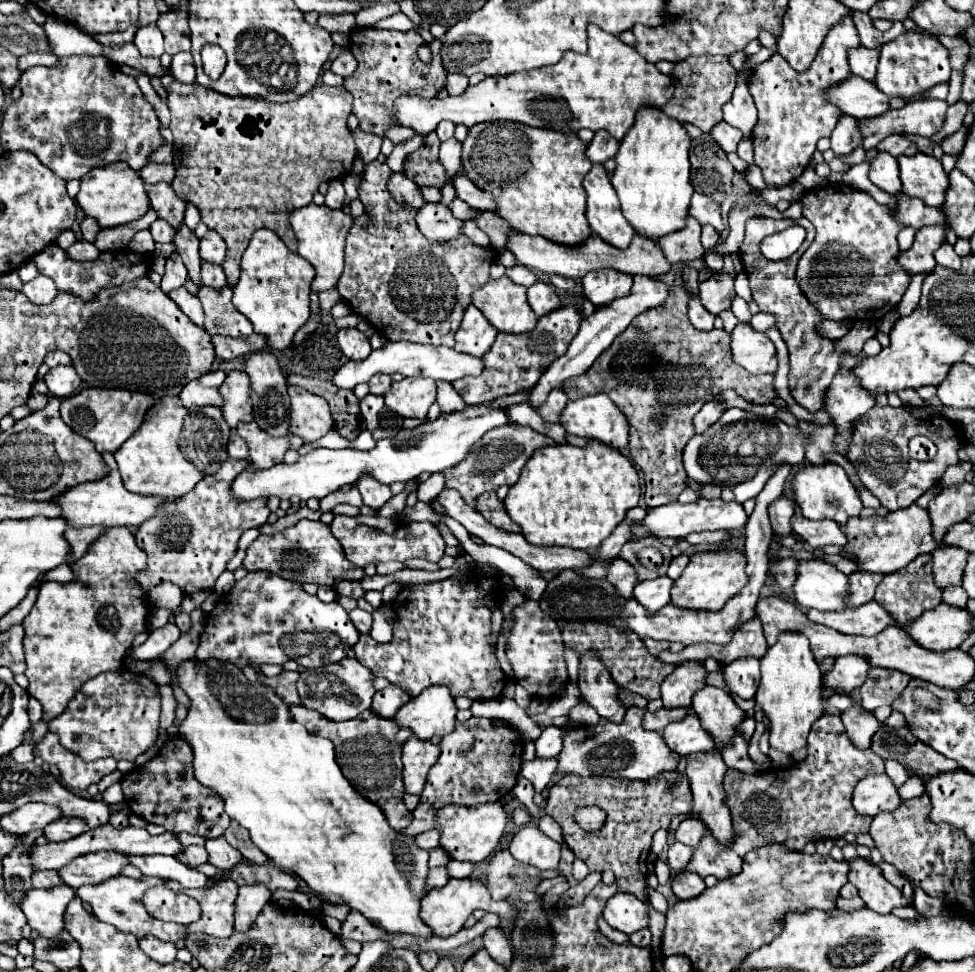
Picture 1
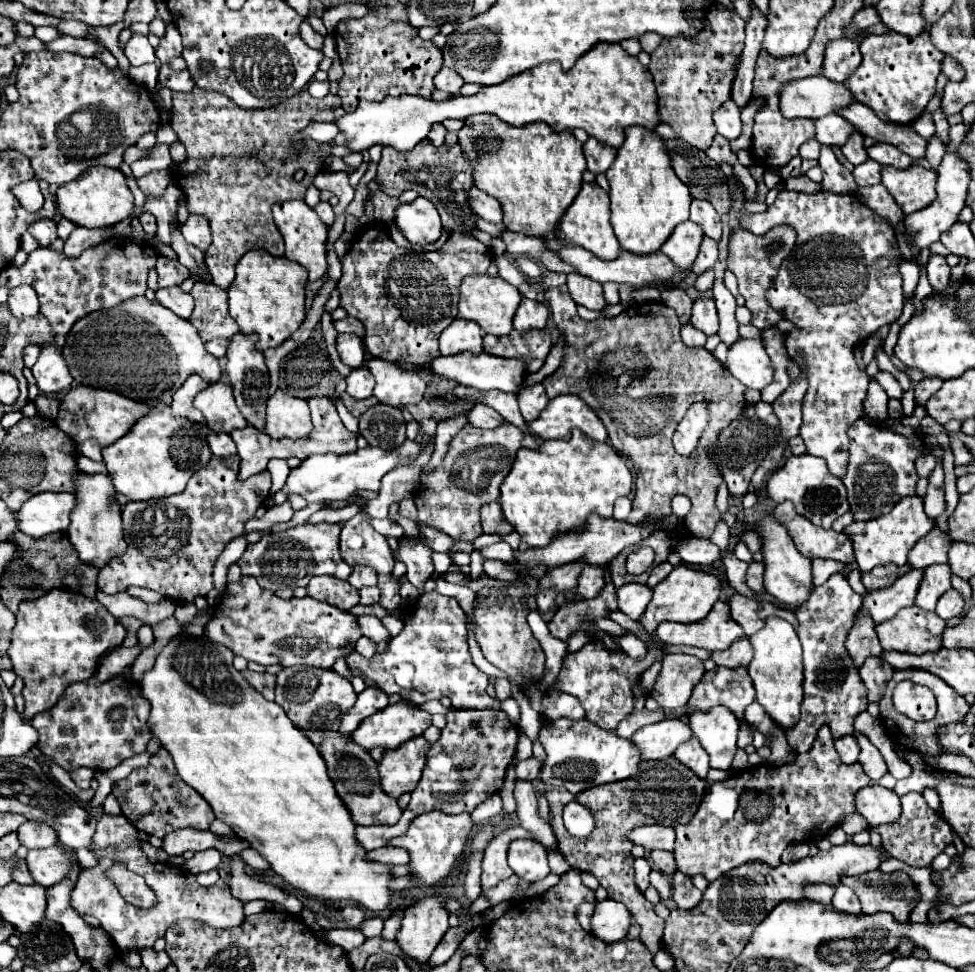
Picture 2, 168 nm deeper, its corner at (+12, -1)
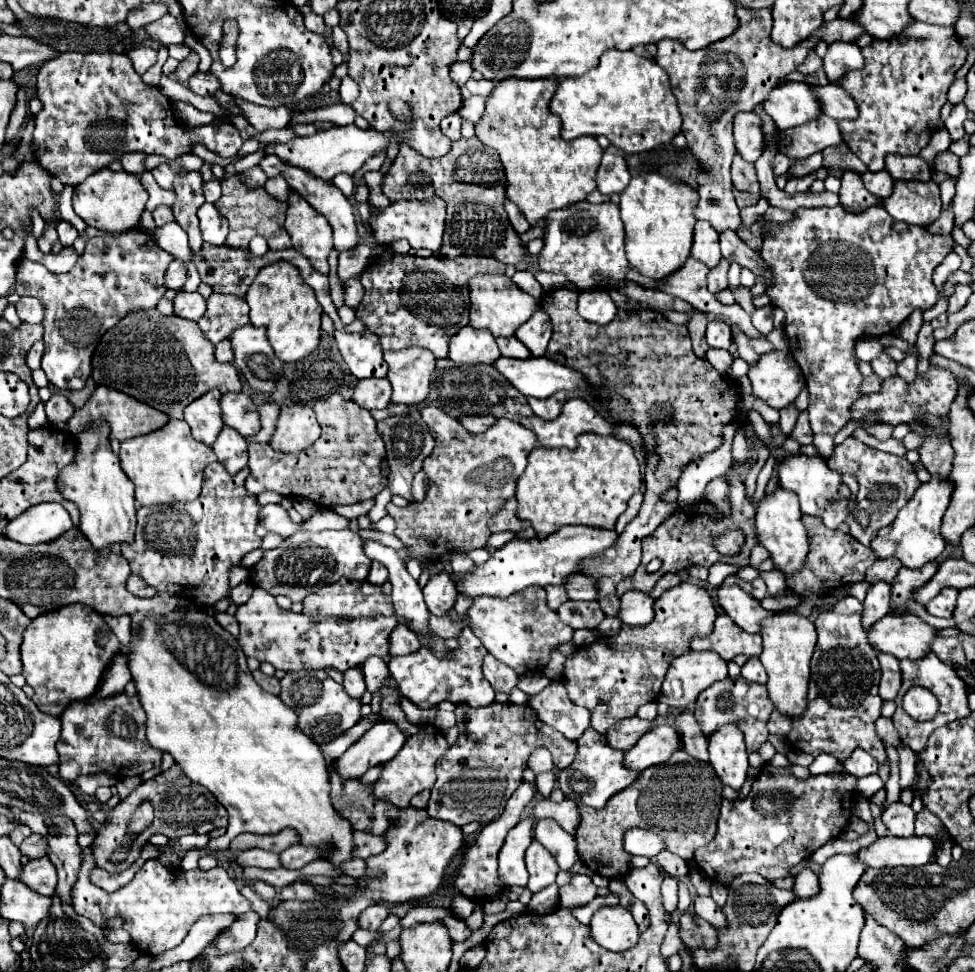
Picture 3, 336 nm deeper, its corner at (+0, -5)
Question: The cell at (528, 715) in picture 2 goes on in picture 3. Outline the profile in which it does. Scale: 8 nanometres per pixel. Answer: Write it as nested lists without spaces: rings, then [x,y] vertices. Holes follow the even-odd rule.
[[[539,748],[531,754],[529,758],[529,768],[533,770],[535,776],[539,776],[541,772],[549,772],[553,770],[553,760],[551,760],[551,754],[545,750],[545,748]]]

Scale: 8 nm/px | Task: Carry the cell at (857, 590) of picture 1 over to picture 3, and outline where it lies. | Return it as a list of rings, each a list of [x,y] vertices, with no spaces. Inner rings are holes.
[[[853,596],[837,602],[833,610],[821,612],[815,620],[819,634],[815,654],[811,658],[811,682],[807,708],[803,716],[793,718],[787,740],[791,748],[819,756],[833,754],[839,762],[845,762],[853,748],[863,748],[881,764],[887,754],[883,742],[875,732],[875,720],[881,716],[879,686],[879,660],[877,650],[867,642],[867,632],[861,626],[861,602]]]

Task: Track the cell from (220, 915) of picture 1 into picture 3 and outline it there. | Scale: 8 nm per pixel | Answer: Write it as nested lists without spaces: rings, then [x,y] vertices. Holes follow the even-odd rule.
[[[83,854],[83,868],[79,870],[79,880],[71,890],[71,906],[79,916],[89,918],[103,930],[125,928],[131,934],[133,946],[143,954],[161,954],[179,946],[191,926],[203,914],[233,912],[241,916],[251,910],[249,900],[237,890],[235,880],[231,880],[227,870],[221,866],[207,872],[199,868],[183,872],[181,868],[167,870],[159,864],[159,860],[149,860],[127,886],[119,888],[113,894],[91,884],[89,872],[93,870],[93,866],[93,856]]]

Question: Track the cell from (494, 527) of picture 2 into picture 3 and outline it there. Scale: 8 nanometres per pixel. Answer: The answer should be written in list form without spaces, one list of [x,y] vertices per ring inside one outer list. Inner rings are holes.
[[[515,498],[507,500],[507,504],[503,504],[503,508],[489,520],[489,530],[491,530],[491,532],[503,532],[503,530],[519,532],[519,530],[527,528],[529,524],[517,518],[515,508],[517,508],[517,500],[515,500]]]

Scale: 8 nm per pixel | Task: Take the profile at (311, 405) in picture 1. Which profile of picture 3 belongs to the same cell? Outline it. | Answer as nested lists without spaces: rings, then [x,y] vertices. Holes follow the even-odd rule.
[[[307,404],[283,406],[277,418],[275,434],[271,438],[271,448],[277,452],[301,452],[319,440],[321,428],[317,424],[315,412]]]

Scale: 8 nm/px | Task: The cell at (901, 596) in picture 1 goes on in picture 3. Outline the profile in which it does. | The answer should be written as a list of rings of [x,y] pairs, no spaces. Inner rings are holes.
[[[891,558],[891,560],[877,560],[877,562],[867,570],[867,582],[877,584],[877,582],[881,582],[881,580],[887,580],[887,582],[891,584],[893,578],[895,578],[895,574],[899,572],[899,568],[901,568],[901,564],[899,564],[899,560],[895,560],[895,558]]]

